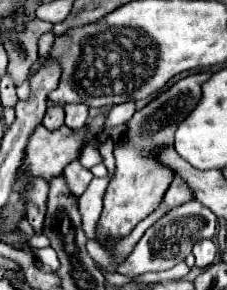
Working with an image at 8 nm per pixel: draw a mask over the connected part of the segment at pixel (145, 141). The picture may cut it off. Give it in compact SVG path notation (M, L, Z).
M193 73L193 75L177 81L175 85L171 85L167 91L159 93L149 105L139 109L129 119L125 141L115 145L117 169L107 187L107 193L103 199L103 213L95 227L95 237L101 245L105 245L107 241L119 241L119 239L127 237L139 221L143 221L149 213L153 213L159 207L159 203L165 195L165 189L169 187L169 183L175 175L171 169L157 165L157 161L153 161L151 151L159 145L173 145L173 133L175 133L177 125L181 123L181 117L185 117L197 105L199 97L201 97L201 85L209 77L211 77L209 73Z

